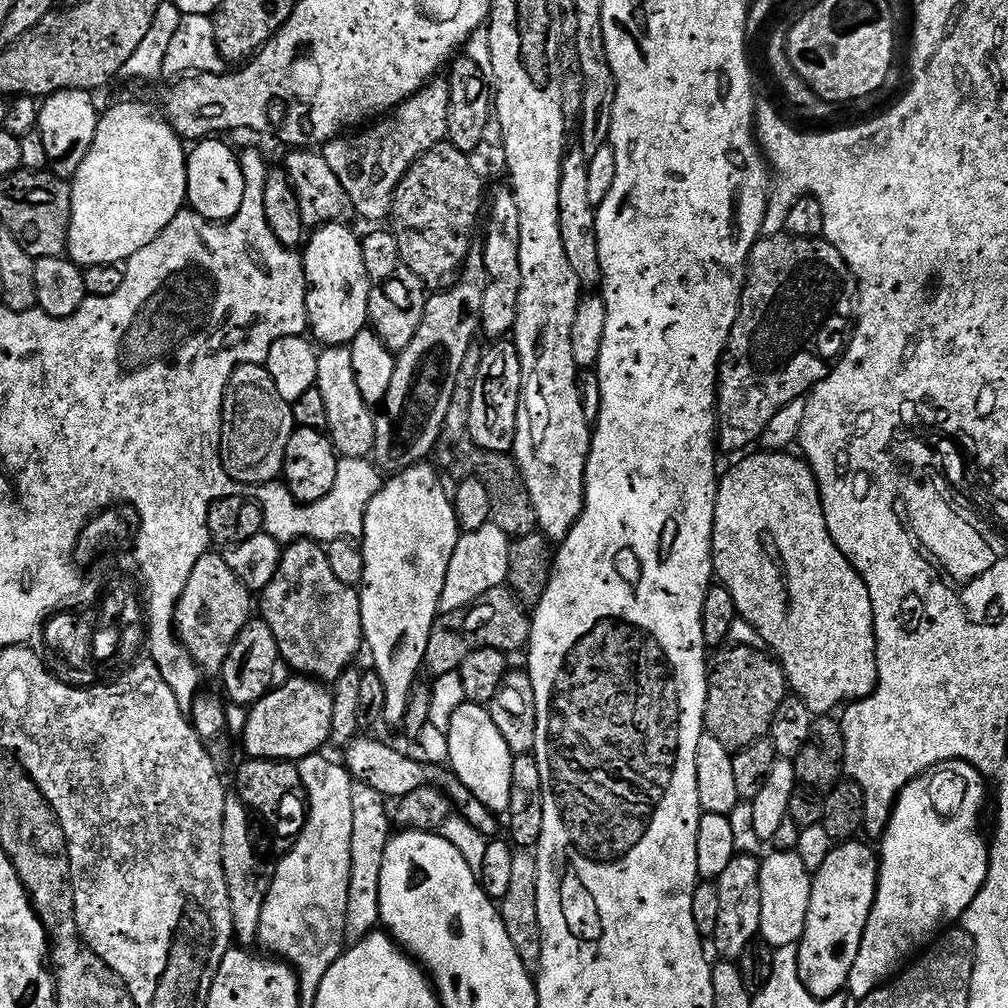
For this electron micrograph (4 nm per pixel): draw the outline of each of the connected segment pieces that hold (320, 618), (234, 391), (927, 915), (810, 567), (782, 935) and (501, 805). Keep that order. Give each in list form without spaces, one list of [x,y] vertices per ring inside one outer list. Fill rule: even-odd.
[[[299,539],[292,541],[281,551],[280,565],[278,566],[278,574],[274,574],[274,578],[270,581],[265,588],[259,593],[258,596],[258,612],[264,615],[264,620],[268,623],[268,628],[272,631],[272,636],[276,639],[276,645],[274,645],[275,651],[278,653],[279,659],[284,660],[293,668],[293,673],[303,674],[309,678],[315,678],[321,682],[334,682],[340,677],[347,668],[353,667],[357,663],[356,655],[359,654],[360,648],[365,647],[364,631],[362,630],[362,610],[360,609],[360,594],[355,587],[347,585],[346,582],[340,582],[338,578],[334,576],[333,570],[330,568],[330,562],[328,561],[327,551],[317,541]]]
[[[241,364],[234,370],[224,392],[222,468],[224,464],[227,479],[251,486],[277,479],[284,471],[286,446],[296,429],[292,406],[278,394],[278,386],[274,386],[264,364]]]
[[[950,760],[936,765],[922,776],[916,776],[901,790],[887,817],[884,841],[878,847],[876,897],[862,934],[858,958],[854,958],[854,966],[850,970],[846,992],[853,996],[853,1001],[865,1000],[875,988],[891,981],[909,959],[907,956],[911,952],[919,953],[945,926],[955,925],[982,890],[988,873],[990,847],[986,836],[980,833],[984,799],[990,796],[984,784],[985,776],[974,765],[964,760]]]
[[[757,451],[757,456],[745,455],[728,473],[721,475],[716,489],[716,509],[714,510],[714,526],[712,527],[712,555],[710,568],[715,579],[723,584],[734,598],[734,606],[738,616],[750,624],[765,639],[771,655],[784,669],[787,687],[795,695],[806,702],[813,714],[832,714],[835,708],[849,702],[863,700],[876,689],[878,666],[876,665],[876,631],[874,630],[874,614],[870,602],[870,590],[866,590],[866,582],[856,572],[856,568],[838,550],[838,546],[830,538],[830,530],[826,526],[824,507],[820,501],[820,488],[816,484],[816,475],[812,467],[803,458],[788,456],[787,451]]]
[[[769,851],[768,857],[760,860],[760,889],[762,890],[762,918],[760,919],[759,939],[775,950],[799,945],[804,937],[806,914],[810,906],[813,873],[808,872],[802,864],[802,859],[796,851]],[[781,869],[776,874],[768,876],[768,872]]]
[[[466,702],[454,710],[446,733],[448,760],[454,776],[465,784],[472,800],[492,814],[507,813],[511,796],[511,768],[514,753],[498,730],[491,711],[485,705]]]

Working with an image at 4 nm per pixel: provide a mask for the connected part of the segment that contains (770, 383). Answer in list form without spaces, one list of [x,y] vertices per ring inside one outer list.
[[[789,234],[764,236],[753,246],[752,253],[747,253],[738,318],[732,327],[728,347],[720,358],[716,385],[718,444],[723,451],[725,448],[728,452],[743,453],[748,450],[743,448],[755,445],[770,423],[770,418],[774,418],[774,414],[778,414],[786,402],[807,397],[816,385],[832,373],[846,347],[850,321],[854,316],[854,301],[858,296],[857,285],[850,279],[848,271],[849,266],[839,248],[835,248],[831,240],[823,238]]]

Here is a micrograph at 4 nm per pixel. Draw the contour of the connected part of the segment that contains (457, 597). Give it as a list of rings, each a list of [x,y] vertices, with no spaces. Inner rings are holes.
[[[491,522],[481,530],[463,533],[450,560],[437,611],[441,615],[452,613],[472,604],[487,590],[501,587],[508,579],[511,541],[511,537]]]

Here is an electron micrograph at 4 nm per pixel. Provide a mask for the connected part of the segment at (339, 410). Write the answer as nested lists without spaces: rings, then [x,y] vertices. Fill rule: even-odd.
[[[328,346],[323,351],[318,355],[315,388],[326,401],[327,435],[341,457],[359,460],[371,457],[376,447],[376,416],[358,390],[358,382],[354,378],[354,361],[350,358],[350,347]]]

